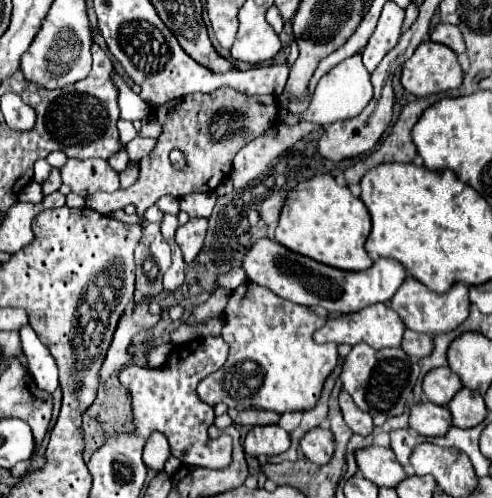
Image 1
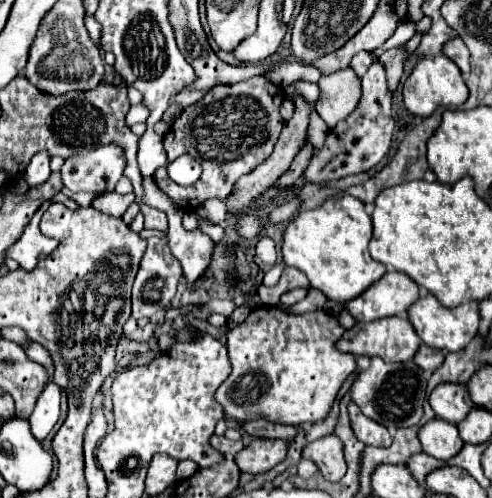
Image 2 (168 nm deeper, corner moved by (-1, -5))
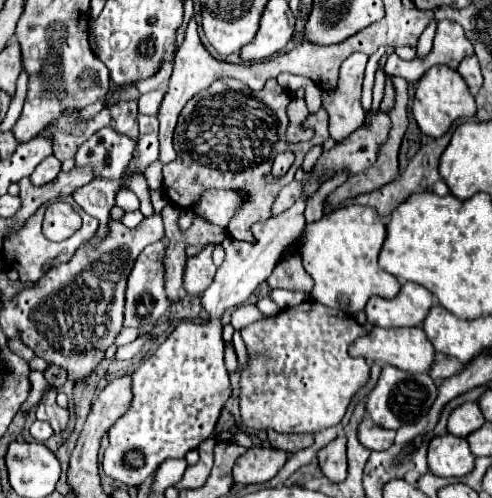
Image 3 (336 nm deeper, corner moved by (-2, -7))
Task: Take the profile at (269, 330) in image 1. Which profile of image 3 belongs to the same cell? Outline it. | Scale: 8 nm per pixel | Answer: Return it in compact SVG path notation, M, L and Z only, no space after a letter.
M315 300L247 326L241 332L251 356L247 370L241 372L243 424L283 434L315 434L337 426L353 396L369 380L365 358L349 354L349 346L365 334L355 318Z

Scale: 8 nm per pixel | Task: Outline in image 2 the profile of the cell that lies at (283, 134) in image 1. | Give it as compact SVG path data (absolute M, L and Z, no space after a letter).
M313 110L310 115L308 132L306 132L306 140L309 141L314 148L322 148L324 140L328 134L328 126L322 122L322 118L318 118L318 113Z

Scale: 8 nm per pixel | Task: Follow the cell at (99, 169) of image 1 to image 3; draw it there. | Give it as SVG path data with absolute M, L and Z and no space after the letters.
M101 128L89 140L85 140L75 156L75 164L93 164L95 174L101 178L119 178L131 152L135 150L135 140L115 132L113 128Z

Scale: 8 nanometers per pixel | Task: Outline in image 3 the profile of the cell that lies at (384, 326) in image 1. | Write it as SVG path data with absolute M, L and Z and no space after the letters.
M373 328L367 336L359 338L351 346L351 354L363 356L363 358L373 360L373 362L387 362L387 364L391 364L399 370L411 372L411 374L425 374L431 370L431 366L435 362L435 348L427 340L427 336L421 328L397 328L397 330Z

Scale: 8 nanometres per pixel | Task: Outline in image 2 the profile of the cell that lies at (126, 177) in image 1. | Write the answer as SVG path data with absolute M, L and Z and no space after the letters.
M150 176L144 178L144 196L142 200L152 208L163 211L168 216L168 244L174 258L182 264L184 278L194 282L210 264L214 242L198 228L188 232L182 226L184 210L174 204L170 198L154 186Z

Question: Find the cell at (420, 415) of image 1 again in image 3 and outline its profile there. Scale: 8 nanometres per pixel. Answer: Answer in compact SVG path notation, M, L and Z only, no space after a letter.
M451 434L435 436L429 442L429 470L441 478L461 478L475 466L475 456L469 450L467 440Z

